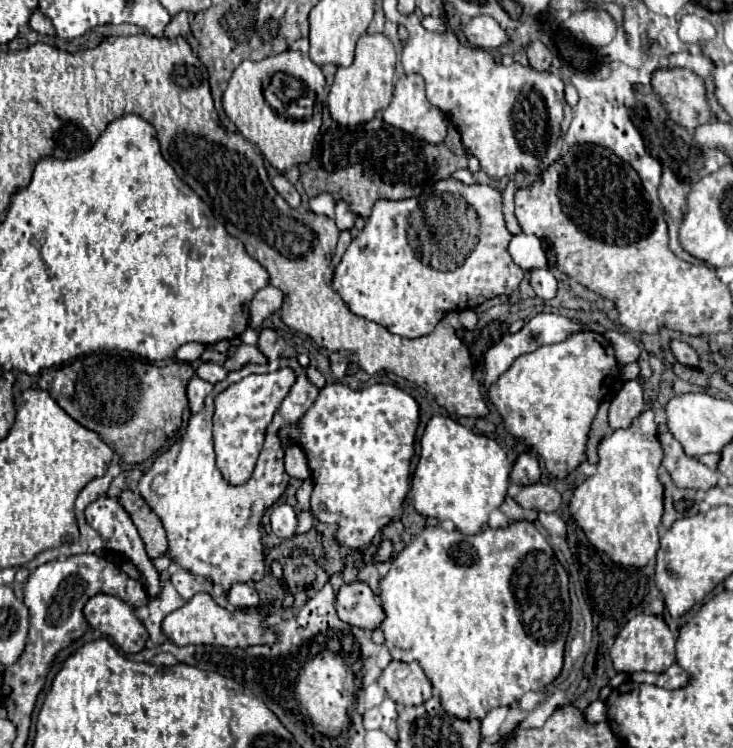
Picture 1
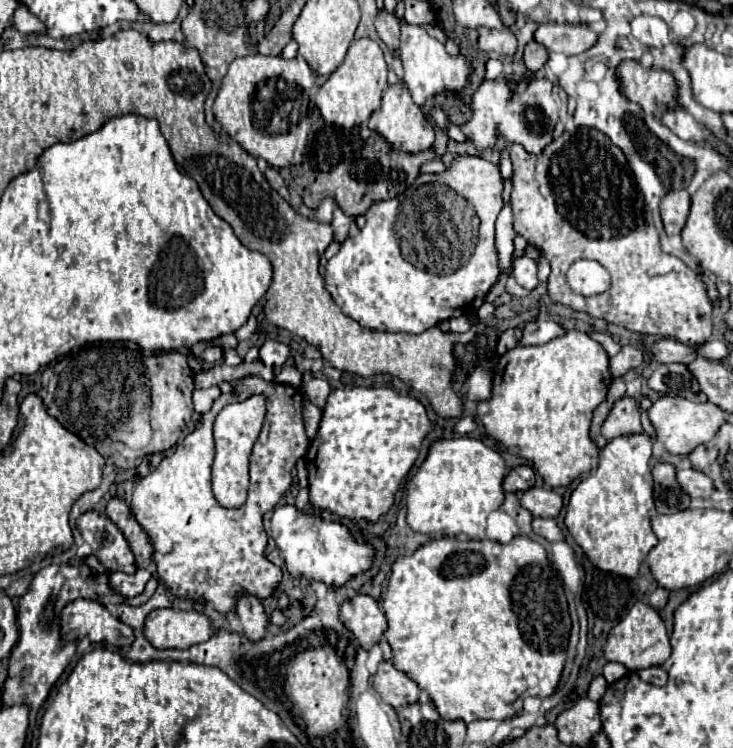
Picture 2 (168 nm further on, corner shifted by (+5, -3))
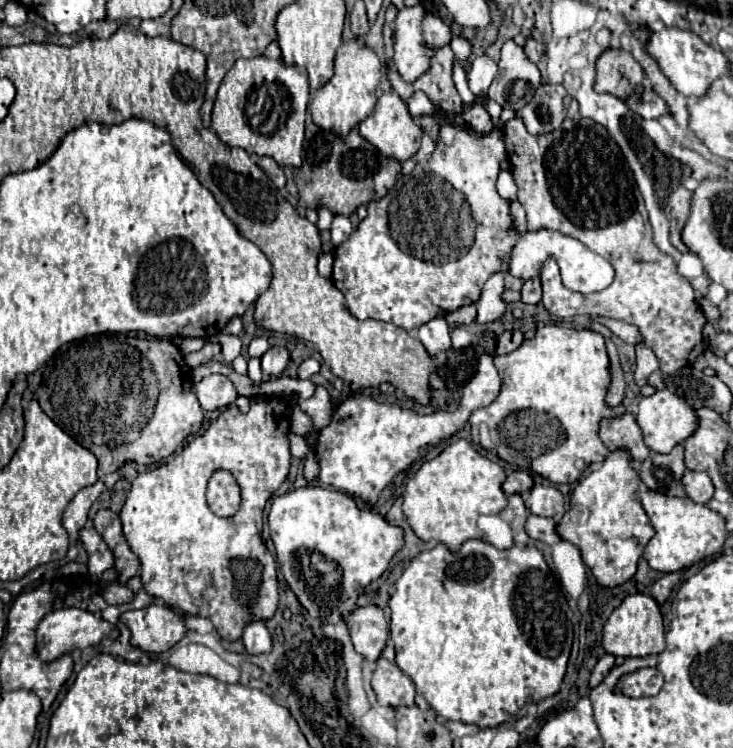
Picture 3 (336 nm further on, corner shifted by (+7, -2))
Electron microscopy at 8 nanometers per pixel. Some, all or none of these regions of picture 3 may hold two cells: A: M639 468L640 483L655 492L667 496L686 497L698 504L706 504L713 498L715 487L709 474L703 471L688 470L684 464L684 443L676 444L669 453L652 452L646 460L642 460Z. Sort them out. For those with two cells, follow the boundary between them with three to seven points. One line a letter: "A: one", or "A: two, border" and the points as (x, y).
A: two, border (686, 469), (681, 476), (682, 486), (686, 495)

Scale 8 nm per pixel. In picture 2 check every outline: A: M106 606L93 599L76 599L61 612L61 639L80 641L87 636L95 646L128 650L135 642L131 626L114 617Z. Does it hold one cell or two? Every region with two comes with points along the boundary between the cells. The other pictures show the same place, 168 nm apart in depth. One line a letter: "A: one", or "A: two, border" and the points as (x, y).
A: one

